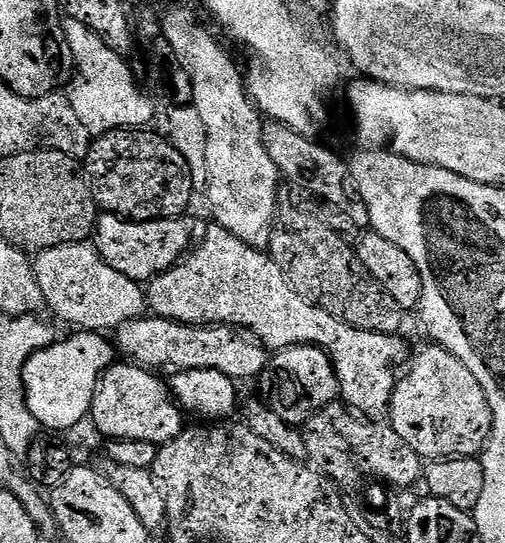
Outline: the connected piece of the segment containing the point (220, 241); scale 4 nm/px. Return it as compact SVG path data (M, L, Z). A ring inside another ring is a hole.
M212 223L209 226L205 233L203 230L199 244L183 260L147 282L146 303L151 312L157 317L179 321L181 325L239 327L269 351L289 349L295 345L316 345L332 360L340 384L340 397L347 404L365 415L380 413L383 409L385 412L392 404L392 392L398 380L396 368L400 364L403 366L410 357L410 349L404 346L403 336L359 329L322 311L322 307L311 305L306 298L298 295L298 291L294 291L294 287L288 282L287 273L278 267L278 263L267 252L251 249L246 243L242 243L242 239L218 224Z

